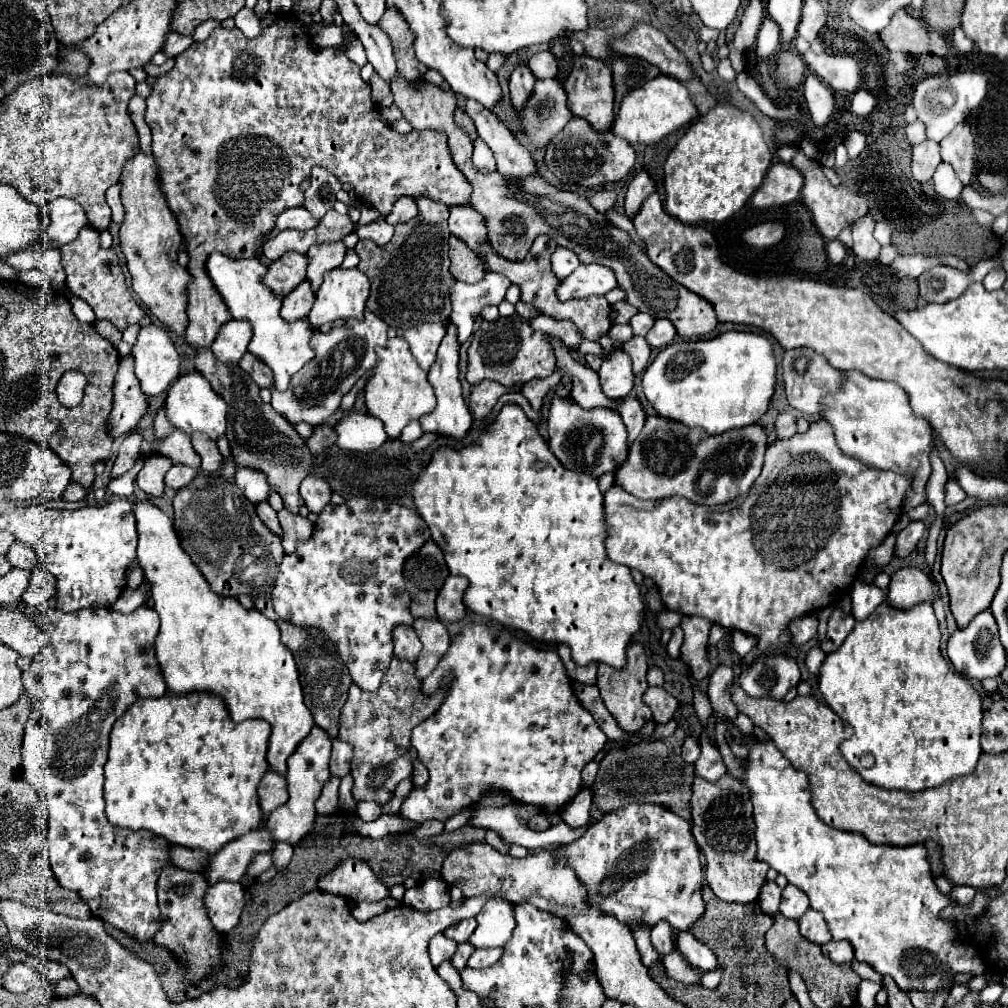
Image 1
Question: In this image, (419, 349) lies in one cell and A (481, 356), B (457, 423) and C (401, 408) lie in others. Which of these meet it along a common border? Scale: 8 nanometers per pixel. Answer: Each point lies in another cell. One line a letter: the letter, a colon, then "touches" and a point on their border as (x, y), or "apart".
A: apart
B: touches (439, 347)
C: touches (412, 354)

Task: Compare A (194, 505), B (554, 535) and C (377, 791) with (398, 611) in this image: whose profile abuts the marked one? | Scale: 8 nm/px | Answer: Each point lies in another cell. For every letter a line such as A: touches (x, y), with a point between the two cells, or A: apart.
A: touches (277, 574)
B: touches (425, 522)
C: touches (380, 682)

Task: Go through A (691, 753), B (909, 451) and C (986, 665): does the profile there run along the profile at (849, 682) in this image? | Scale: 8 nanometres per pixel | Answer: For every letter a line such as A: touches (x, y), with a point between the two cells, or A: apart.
A: apart
B: apart
C: touches (960, 673)

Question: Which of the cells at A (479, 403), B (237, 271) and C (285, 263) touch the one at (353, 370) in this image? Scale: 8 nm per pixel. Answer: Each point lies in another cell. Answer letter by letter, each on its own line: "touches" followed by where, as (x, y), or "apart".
A: apart
B: touches (303, 365)
C: apart

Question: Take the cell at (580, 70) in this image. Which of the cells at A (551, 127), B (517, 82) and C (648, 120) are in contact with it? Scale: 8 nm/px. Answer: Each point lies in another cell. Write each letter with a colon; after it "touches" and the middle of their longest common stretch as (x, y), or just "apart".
A: touches (567, 101)
B: apart
C: touches (613, 119)

